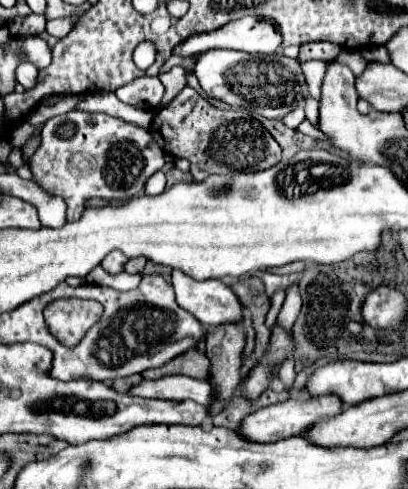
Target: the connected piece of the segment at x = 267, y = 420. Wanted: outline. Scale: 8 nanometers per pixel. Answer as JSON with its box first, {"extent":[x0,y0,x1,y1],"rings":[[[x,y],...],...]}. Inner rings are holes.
{"extent":[238,396,342,442],"rings":[[[318,396],[318,398],[288,398],[286,402],[270,404],[266,408],[260,408],[252,414],[248,414],[242,420],[242,426],[238,428],[238,434],[244,434],[244,440],[248,442],[278,442],[282,438],[300,436],[306,428],[310,428],[314,422],[324,420],[328,416],[336,416],[342,410],[342,402],[336,396]]]}

